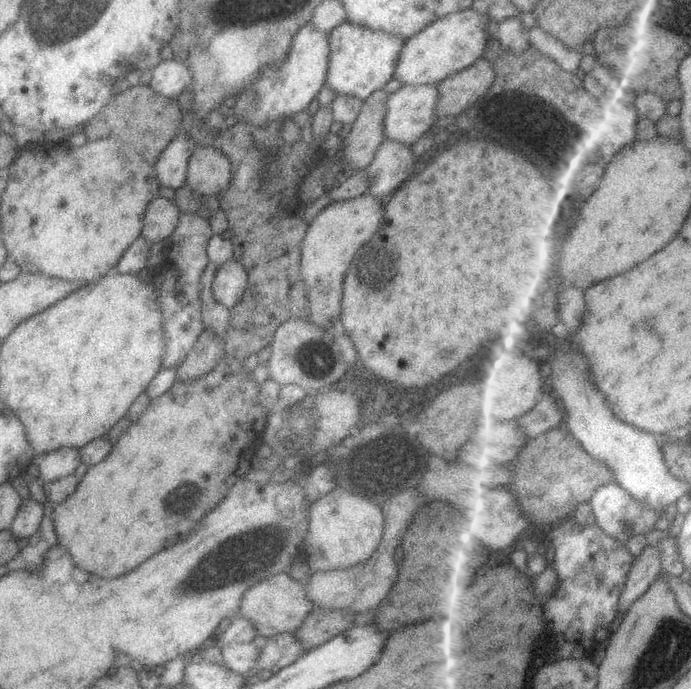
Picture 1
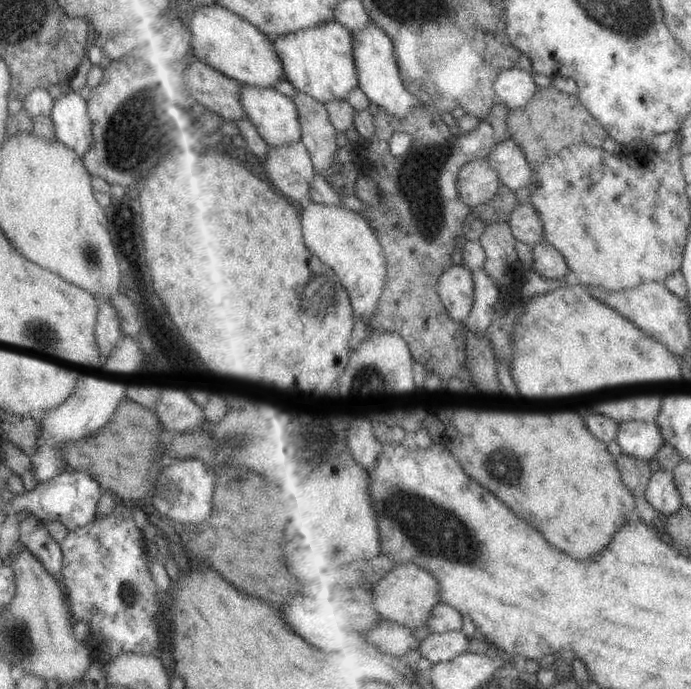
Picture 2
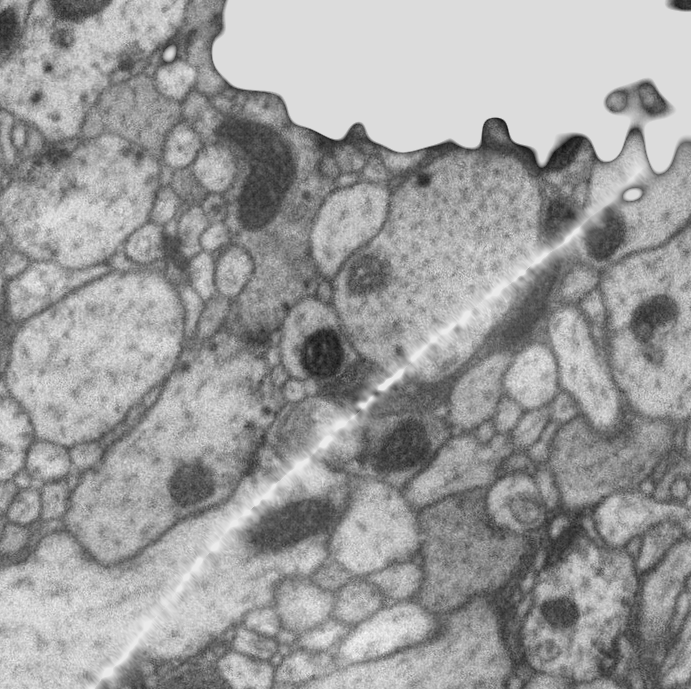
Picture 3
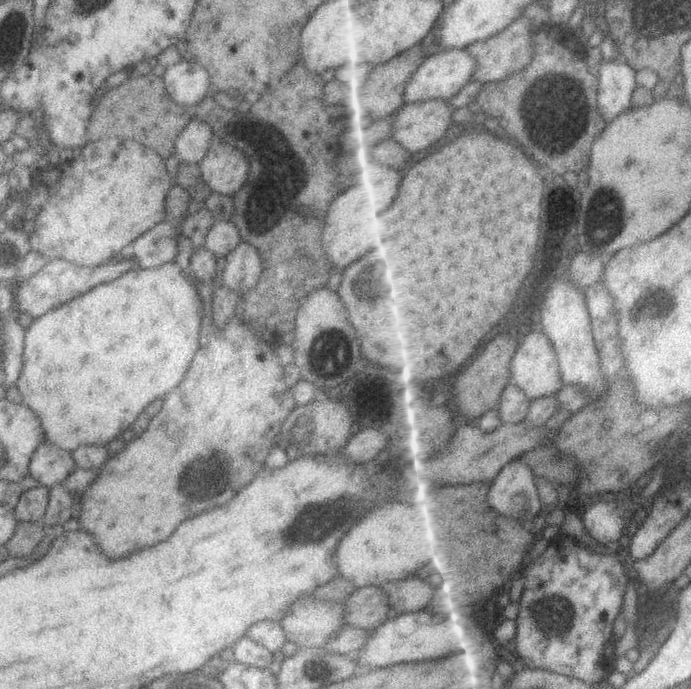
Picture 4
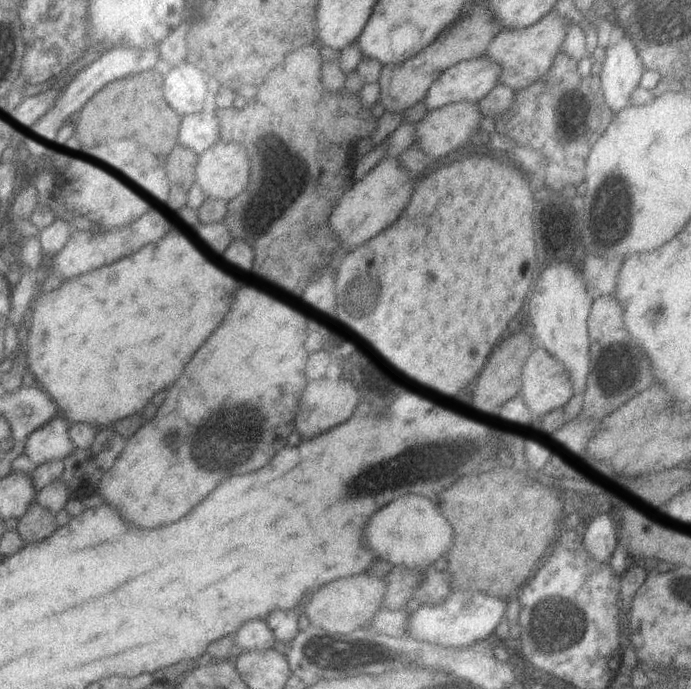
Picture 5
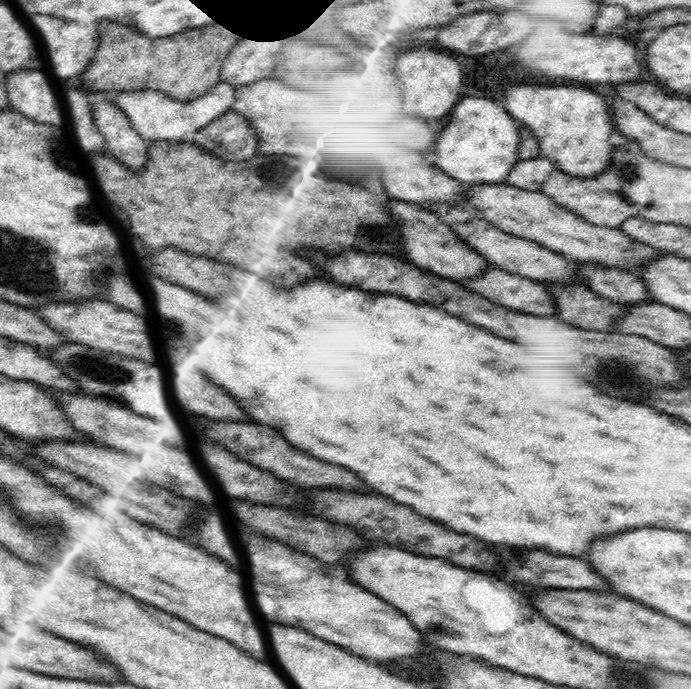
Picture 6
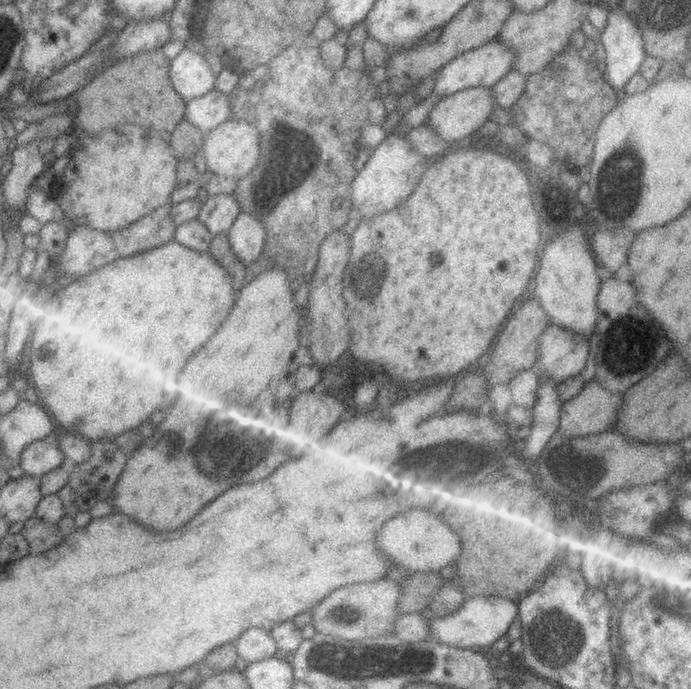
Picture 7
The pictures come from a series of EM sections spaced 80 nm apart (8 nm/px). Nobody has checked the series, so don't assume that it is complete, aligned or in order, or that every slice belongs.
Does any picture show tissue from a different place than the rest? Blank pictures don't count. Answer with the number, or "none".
6

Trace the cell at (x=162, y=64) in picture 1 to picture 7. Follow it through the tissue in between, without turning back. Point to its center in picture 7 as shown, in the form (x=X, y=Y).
(x=190, y=74)

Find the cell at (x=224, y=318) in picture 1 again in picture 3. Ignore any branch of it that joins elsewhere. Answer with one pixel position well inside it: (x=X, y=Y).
(x=202, y=267)

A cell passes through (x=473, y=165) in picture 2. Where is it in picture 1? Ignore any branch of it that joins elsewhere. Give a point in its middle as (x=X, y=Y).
(x=209, y=172)

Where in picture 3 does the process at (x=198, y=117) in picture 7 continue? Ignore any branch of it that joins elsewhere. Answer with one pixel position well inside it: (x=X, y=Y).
(x=183, y=143)

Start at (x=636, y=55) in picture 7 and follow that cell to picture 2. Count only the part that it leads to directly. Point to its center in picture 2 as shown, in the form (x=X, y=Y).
(x=73, y=127)

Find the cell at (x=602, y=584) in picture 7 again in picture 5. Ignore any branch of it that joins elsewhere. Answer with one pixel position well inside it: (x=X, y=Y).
(x=600, y=537)

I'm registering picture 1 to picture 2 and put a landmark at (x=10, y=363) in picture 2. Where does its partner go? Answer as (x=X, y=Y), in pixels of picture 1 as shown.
(x=681, y=380)

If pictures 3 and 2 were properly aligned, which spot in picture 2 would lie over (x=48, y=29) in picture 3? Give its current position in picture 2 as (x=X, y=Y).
(x=640, y=34)

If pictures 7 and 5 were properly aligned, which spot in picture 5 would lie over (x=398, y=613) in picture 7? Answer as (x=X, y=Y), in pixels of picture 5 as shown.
(x=396, y=605)

